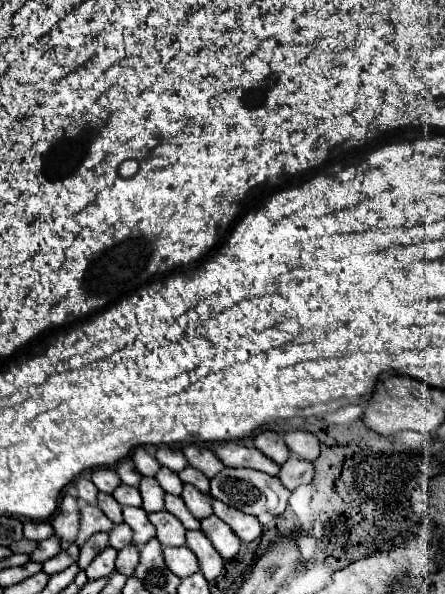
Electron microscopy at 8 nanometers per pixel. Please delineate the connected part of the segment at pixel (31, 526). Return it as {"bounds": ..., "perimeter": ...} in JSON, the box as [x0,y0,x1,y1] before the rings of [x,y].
{"bounds":[24,522,54,542],"perimeter":[[[26,522],[24,524],[24,536],[28,540],[34,540],[34,542],[42,542],[46,538],[50,538],[54,534],[50,522]]]}

